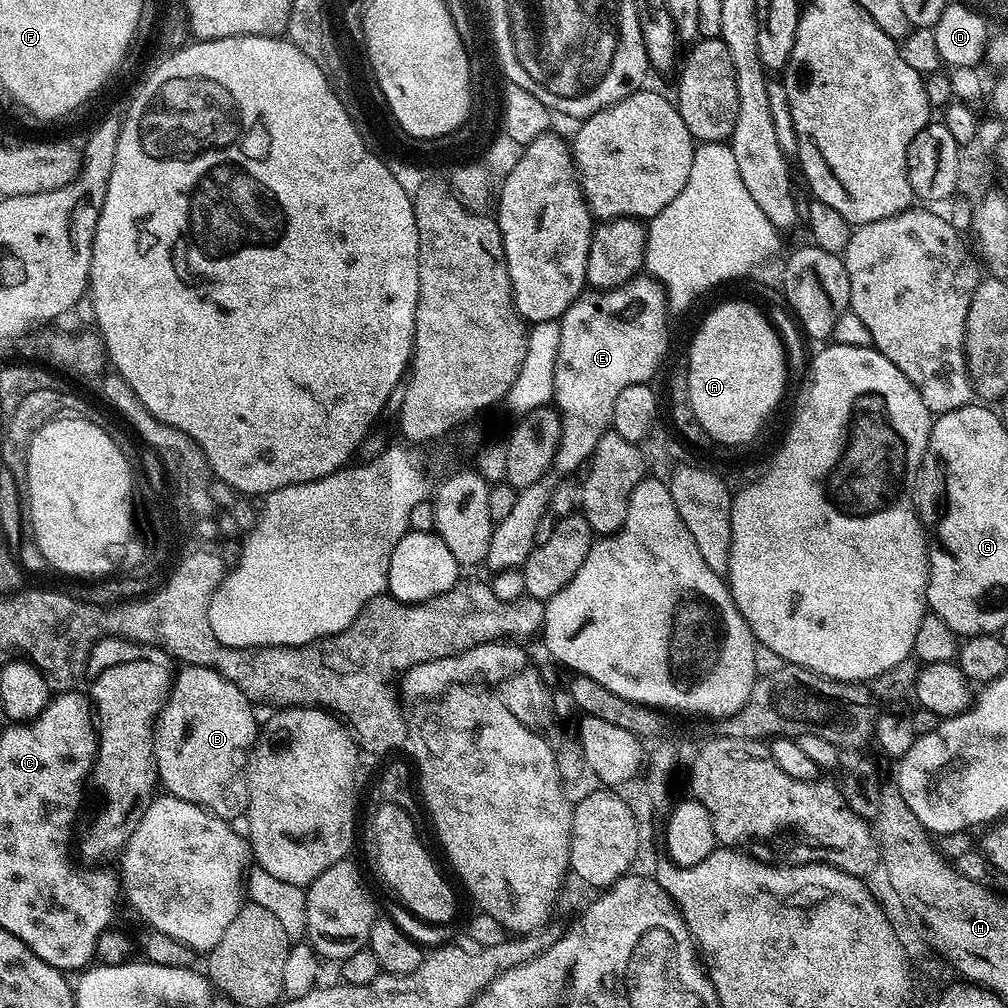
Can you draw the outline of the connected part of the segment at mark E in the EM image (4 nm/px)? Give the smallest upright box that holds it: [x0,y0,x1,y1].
[552,274,670,476]

